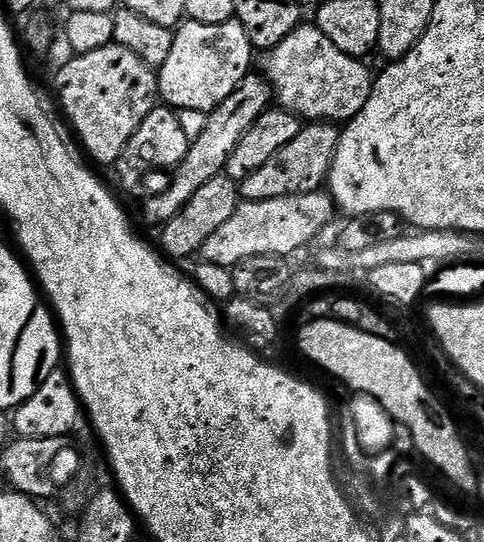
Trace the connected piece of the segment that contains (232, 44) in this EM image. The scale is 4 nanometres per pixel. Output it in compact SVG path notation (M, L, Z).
M186 21L176 27L171 52L161 65L157 79L160 97L181 112L213 110L223 104L223 100L227 100L227 96L231 96L231 92L235 92L235 88L239 88L241 81L251 73L252 66L249 65L253 62L253 54L253 42L239 21L223 24Z

